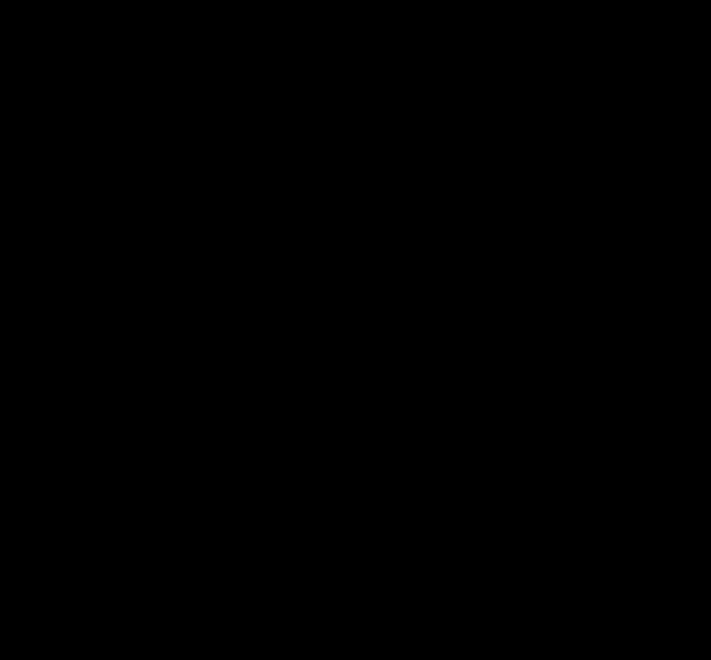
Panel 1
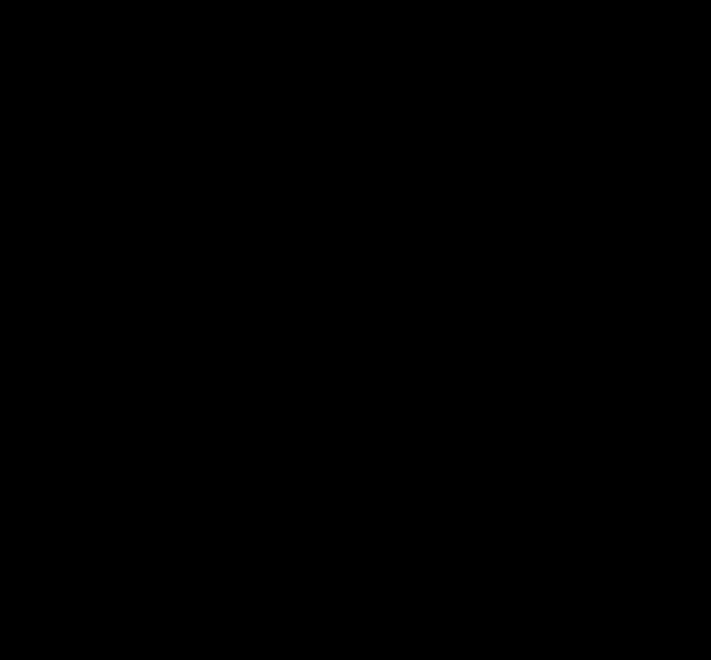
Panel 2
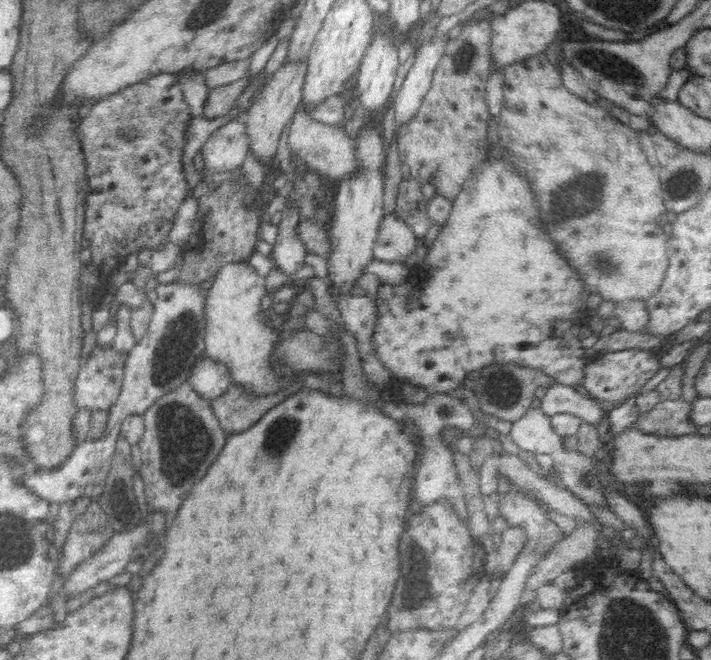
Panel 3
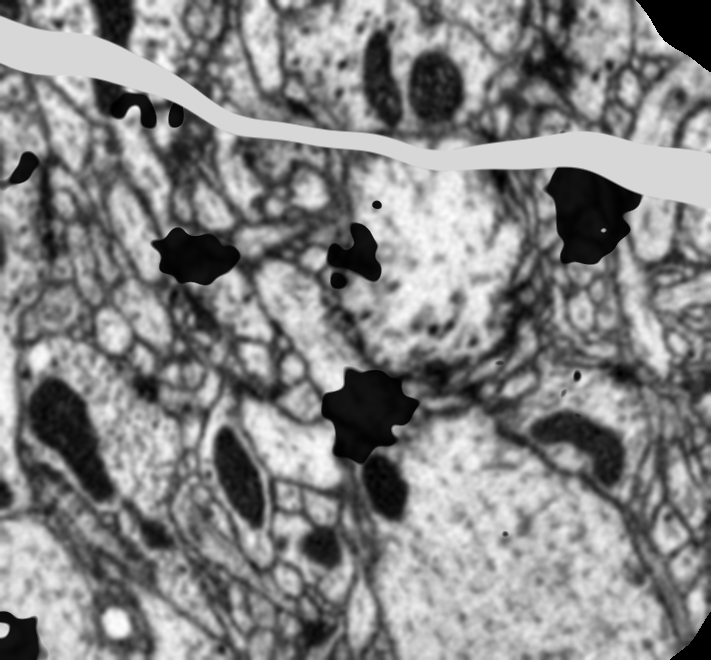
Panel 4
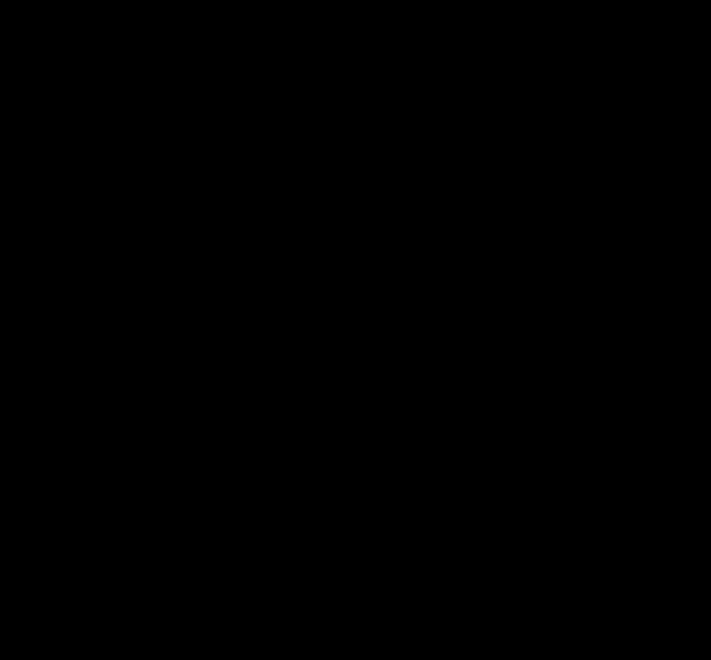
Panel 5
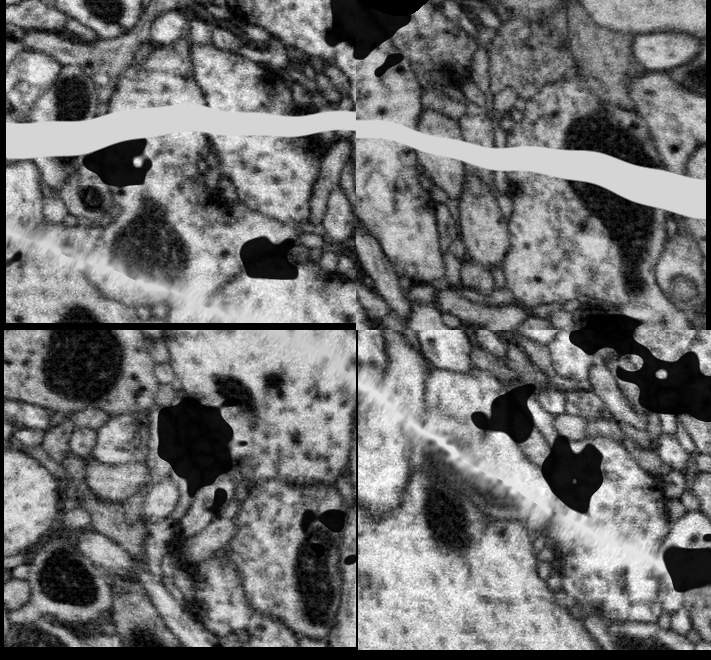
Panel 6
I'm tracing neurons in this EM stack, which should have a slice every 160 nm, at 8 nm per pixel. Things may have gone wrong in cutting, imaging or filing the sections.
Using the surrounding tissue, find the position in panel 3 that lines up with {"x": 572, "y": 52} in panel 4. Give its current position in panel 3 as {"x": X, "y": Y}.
{"x": 699, "y": 360}

